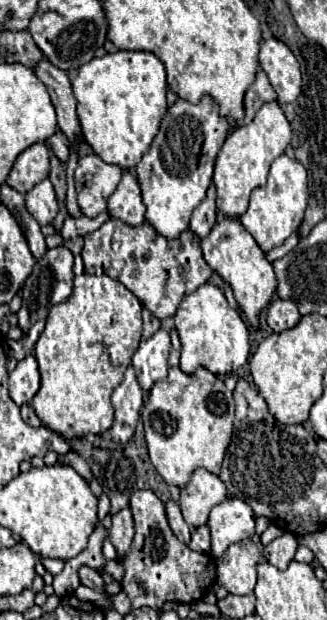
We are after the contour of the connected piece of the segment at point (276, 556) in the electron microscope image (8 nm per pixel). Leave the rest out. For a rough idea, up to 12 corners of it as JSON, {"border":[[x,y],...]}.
{"border":[[286,532],[264,548],[278,570],[288,568],[298,548],[296,536]]}

